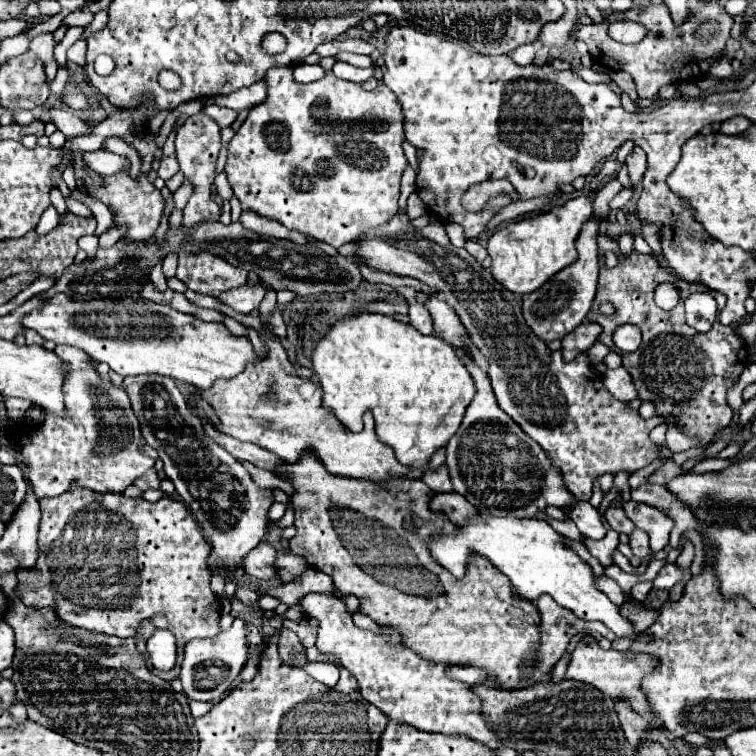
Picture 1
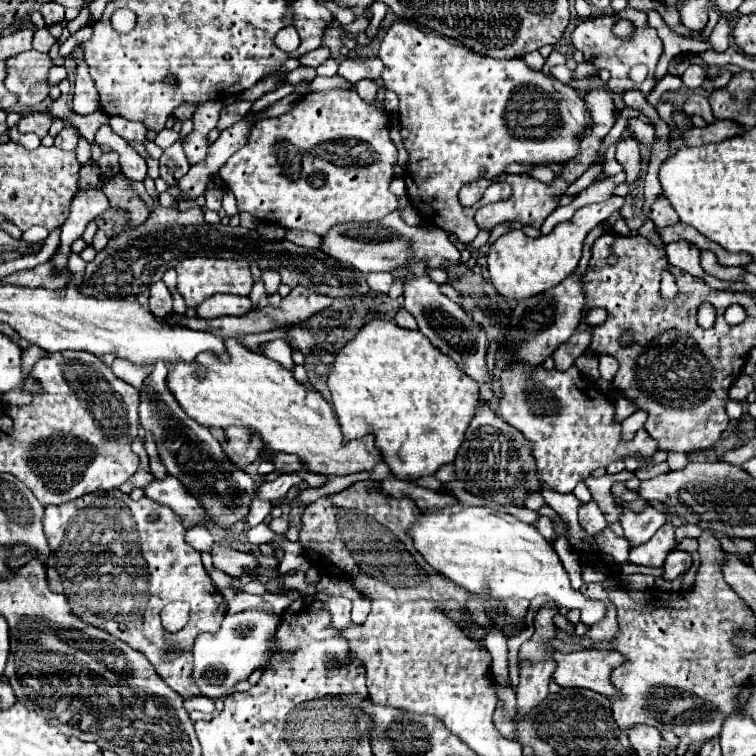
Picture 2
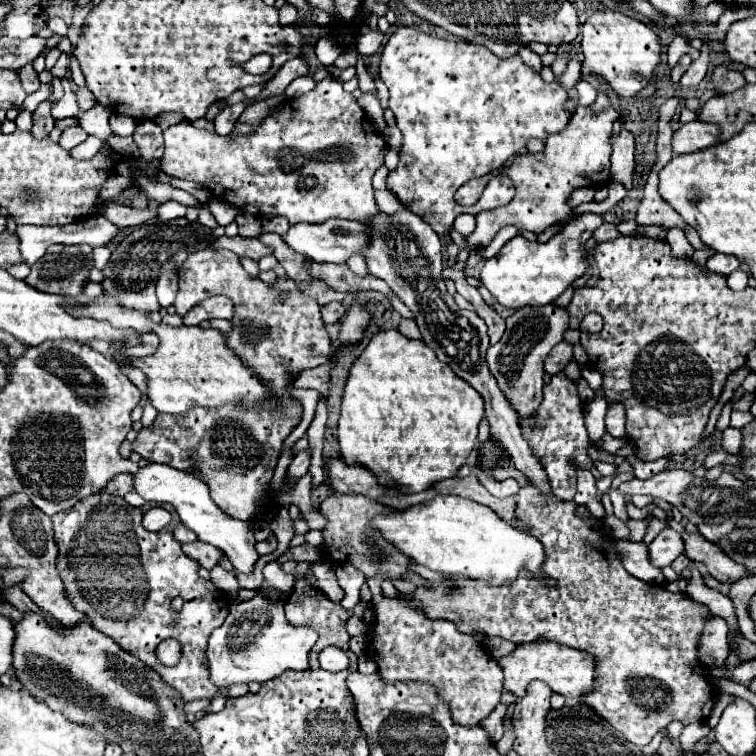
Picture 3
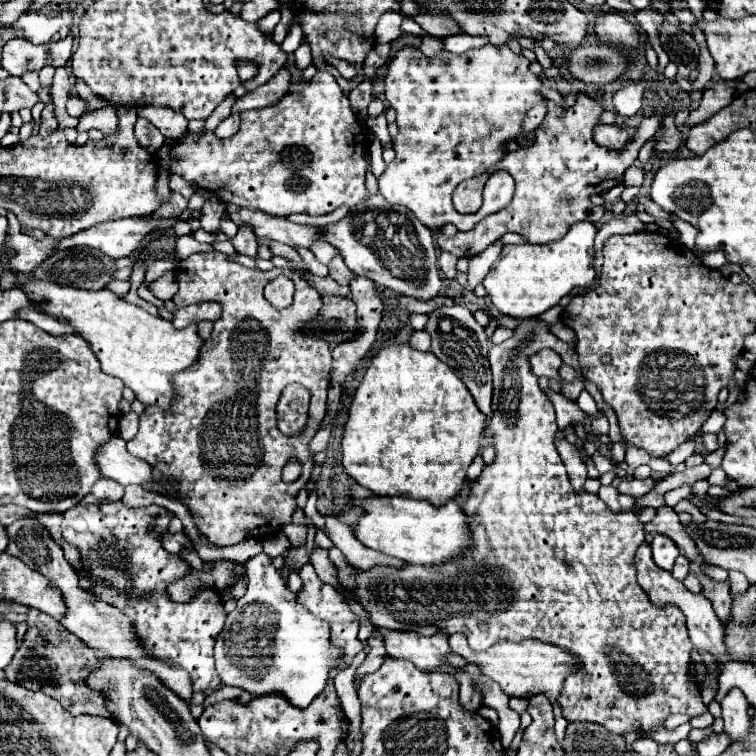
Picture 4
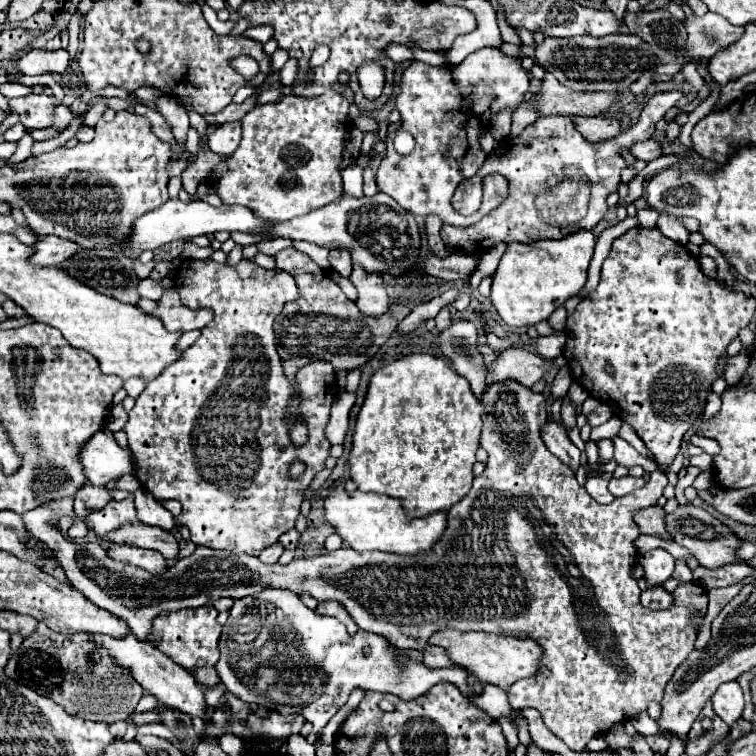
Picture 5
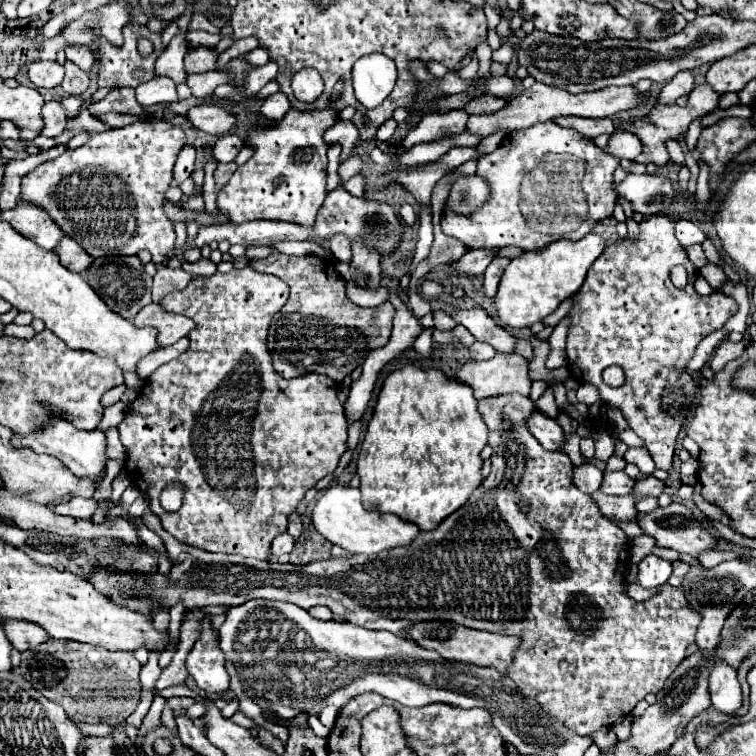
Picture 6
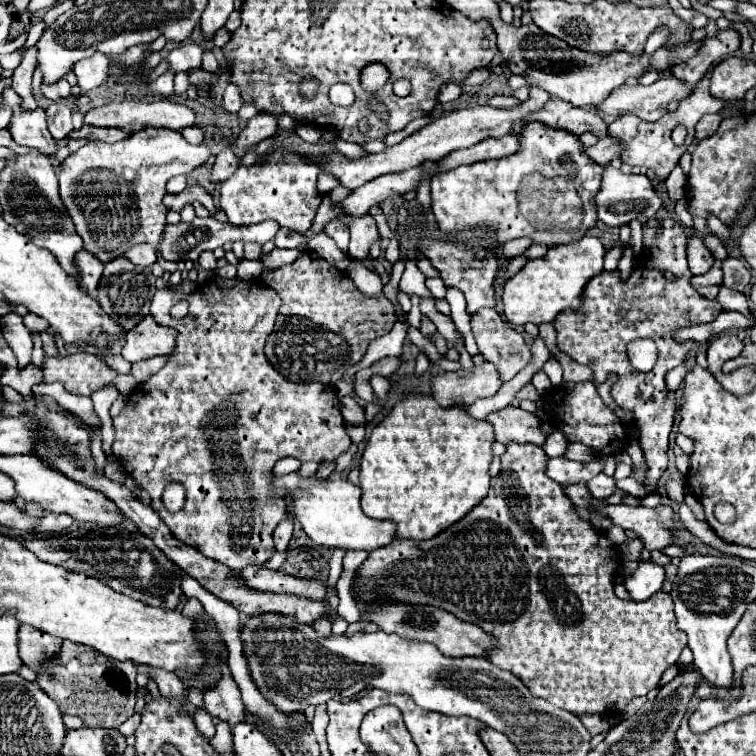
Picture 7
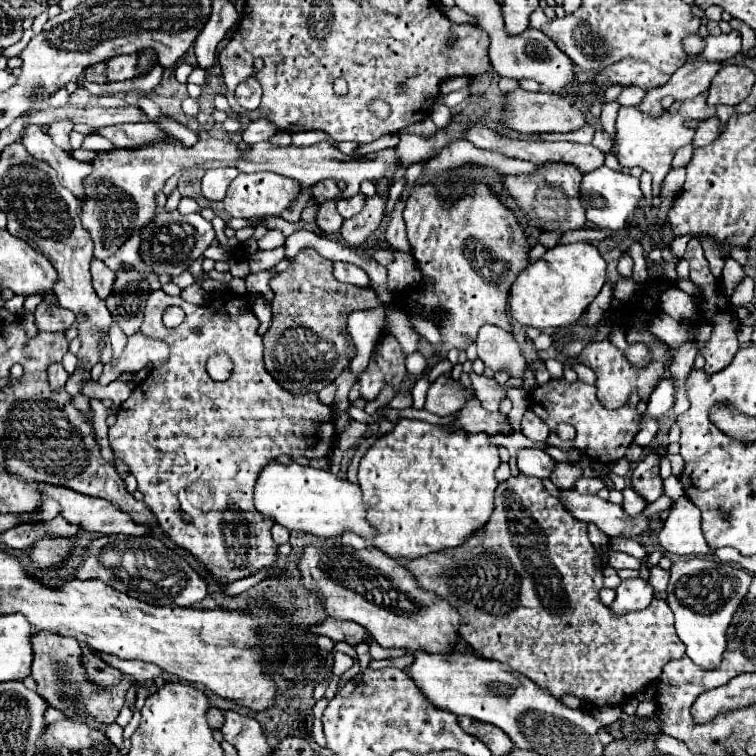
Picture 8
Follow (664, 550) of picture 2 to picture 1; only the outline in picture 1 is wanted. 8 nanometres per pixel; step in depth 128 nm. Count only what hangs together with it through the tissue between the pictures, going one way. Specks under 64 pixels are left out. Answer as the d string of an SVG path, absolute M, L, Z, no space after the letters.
M634 500L624 502L624 510L626 510L626 516L636 524L636 528L644 530L650 536L652 552L658 552L668 544L668 536L674 522L664 512Z

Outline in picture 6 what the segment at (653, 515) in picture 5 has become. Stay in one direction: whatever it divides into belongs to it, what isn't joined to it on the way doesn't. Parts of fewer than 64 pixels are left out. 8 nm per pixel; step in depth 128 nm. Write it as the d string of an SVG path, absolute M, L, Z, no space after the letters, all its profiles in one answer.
M596 492L592 496L596 500L596 504L600 506L604 516L610 516L614 522L618 522L618 526L630 536L640 536L640 524L638 524L638 510L636 510L636 502L632 494L626 496L608 496L602 492Z

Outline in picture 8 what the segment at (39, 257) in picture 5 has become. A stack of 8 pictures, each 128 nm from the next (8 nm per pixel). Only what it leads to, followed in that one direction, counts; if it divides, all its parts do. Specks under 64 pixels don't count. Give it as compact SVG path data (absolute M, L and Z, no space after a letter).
M92 258L92 264L90 264L90 272L92 272L92 284L94 284L94 290L96 294L104 300L106 296L110 296L112 292L112 284L114 284L114 272L98 258Z

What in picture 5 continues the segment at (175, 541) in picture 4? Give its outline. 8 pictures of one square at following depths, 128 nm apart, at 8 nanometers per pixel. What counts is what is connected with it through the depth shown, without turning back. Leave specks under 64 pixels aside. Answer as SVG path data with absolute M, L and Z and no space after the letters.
M128 524L128 526L120 528L118 532L110 534L108 538L116 540L116 542L128 540L134 546L158 550L166 560L178 556L178 542L176 542L174 534L164 530L164 528L158 528L158 526L148 526L148 524L134 526L134 524Z

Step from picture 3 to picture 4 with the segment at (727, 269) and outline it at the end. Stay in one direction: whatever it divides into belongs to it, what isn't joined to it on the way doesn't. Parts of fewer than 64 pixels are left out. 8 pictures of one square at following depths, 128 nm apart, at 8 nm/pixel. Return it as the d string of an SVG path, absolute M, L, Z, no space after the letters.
M710 252L704 254L704 266L710 270L720 270L726 264L726 256L722 252Z

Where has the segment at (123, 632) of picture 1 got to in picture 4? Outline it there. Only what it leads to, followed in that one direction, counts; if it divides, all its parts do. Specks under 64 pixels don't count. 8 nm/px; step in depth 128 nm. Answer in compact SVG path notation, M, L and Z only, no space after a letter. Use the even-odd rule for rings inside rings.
M122 502L110 504L78 504L66 510L62 520L62 536L64 542L80 548L84 556L88 556L90 572L96 572L104 582L104 586L88 584L88 580L80 580L80 588L90 588L112 604L120 608L134 622L136 636L144 640L144 648L152 652L152 656L160 656L160 660L168 660L168 664L176 664L184 668L192 676L194 692L214 692L220 688L220 676L216 676L212 648L214 640L220 634L226 612L222 596L212 588L200 588L190 602L174 602L170 600L166 588L176 580L188 576L190 564L182 560L178 554L170 554L162 546L162 530L168 528L168 522L174 518L162 506L146 506L146 508L128 508ZM160 516L154 530L150 532L150 518Z

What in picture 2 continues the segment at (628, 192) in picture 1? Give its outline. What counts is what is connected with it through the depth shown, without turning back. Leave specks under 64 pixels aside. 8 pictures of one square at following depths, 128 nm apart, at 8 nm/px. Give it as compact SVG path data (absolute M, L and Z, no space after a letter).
M610 196L602 204L590 204L572 216L568 222L560 222L554 226L554 230L546 236L540 238L530 238L522 230L510 230L504 236L500 236L488 250L488 270L490 270L490 280L496 286L496 290L514 300L524 300L534 294L540 294L556 284L560 284L566 276L570 276L578 260L582 256L582 242L586 234L598 224L608 220L614 212L618 212L624 204L622 196Z

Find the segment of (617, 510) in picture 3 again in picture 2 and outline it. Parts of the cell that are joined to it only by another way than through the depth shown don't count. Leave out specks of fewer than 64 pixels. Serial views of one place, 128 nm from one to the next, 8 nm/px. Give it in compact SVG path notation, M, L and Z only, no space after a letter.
M646 508L644 512L632 512L632 510L624 510L624 516L620 520L622 528L624 528L624 536L630 540L630 546L640 546L644 544L650 536L654 536L654 532L660 528L660 524L664 524L666 518L664 514L660 514L654 508Z

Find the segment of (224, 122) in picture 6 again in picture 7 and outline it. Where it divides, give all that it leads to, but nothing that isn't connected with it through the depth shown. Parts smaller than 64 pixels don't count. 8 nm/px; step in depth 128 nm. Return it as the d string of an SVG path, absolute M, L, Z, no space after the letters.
M168 98L156 100L156 102L112 102L106 106L98 106L98 108L90 108L84 116L84 122L90 126L114 126L126 132L134 132L134 130L142 130L146 126L160 126L160 128L170 128L170 130L182 130L186 126L194 126L196 124L196 112L184 104L176 104Z

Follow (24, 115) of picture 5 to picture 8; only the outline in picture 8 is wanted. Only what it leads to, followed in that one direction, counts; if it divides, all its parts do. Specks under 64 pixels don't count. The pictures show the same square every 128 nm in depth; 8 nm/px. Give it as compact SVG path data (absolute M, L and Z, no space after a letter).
M56 120L48 126L48 134L50 138L62 148L62 150L72 150L68 144L68 134L72 130L72 122L70 120Z

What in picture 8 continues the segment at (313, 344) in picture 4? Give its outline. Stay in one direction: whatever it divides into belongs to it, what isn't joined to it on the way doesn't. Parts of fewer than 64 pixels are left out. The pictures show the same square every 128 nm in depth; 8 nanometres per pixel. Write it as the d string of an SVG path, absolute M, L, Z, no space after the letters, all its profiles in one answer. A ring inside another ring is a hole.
M154 290L146 302L146 310L144 310L144 324L140 326L140 330L148 336L148 338L156 338L156 340L166 340L170 344L170 360L160 366L160 368L154 368L150 372L150 376L138 384L138 390L140 390L140 396L136 396L136 390L132 392L132 396L118 408L118 420L114 426L110 426L110 446L114 450L114 454L130 468L130 474L136 478L138 482L138 490L144 494L144 502L146 506L156 514L162 530L178 544L182 546L184 550L188 550L192 556L196 556L200 562L206 564L206 568L212 572L212 576L220 582L220 584L228 584L228 582L234 582L238 578L244 578L244 576L250 576L254 574L256 570L260 568L266 568L266 566L272 566L274 562L274 556L276 556L276 550L278 546L274 544L272 540L272 520L264 520L264 516L260 516L260 512L254 510L254 504L252 504L252 492L254 492L254 486L256 486L256 476L260 476L260 468L264 468L264 464L276 460L278 456L282 454L290 454L290 456L306 456L306 458L328 458L334 450L334 444L336 444L336 426L334 426L334 410L332 406L328 404L322 404L318 400L318 394L314 392L308 392L308 394L292 394L284 388L280 388L280 384L276 384L276 380L270 376L270 372L264 368L264 360L262 360L262 336L258 334L258 328L260 328L260 320L256 318L256 314L252 312L252 306L250 306L250 300L248 300L248 294L234 294L234 292L228 292L228 296L224 298L218 298L214 302L210 302L208 306L198 306L198 304L190 304L186 300L182 300L180 296L168 296L164 294L162 290ZM170 306L180 306L184 308L186 312L186 320L176 326L176 328L166 328L162 324L162 314L166 308ZM218 352L226 352L234 364L232 372L230 372L230 378L228 380L212 380L208 370L206 370L206 362L212 354L218 354Z

